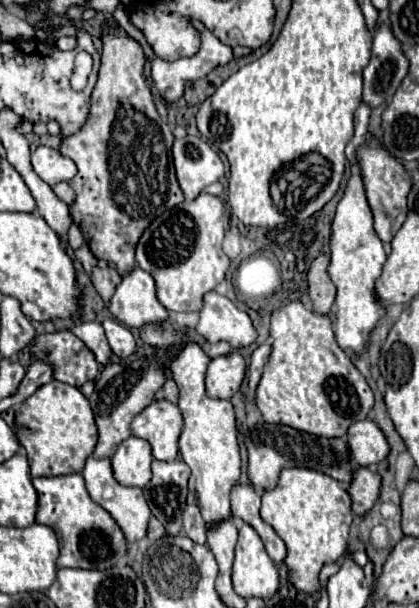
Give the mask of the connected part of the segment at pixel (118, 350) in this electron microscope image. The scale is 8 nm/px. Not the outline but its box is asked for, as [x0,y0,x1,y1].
[103,318,135,358]

